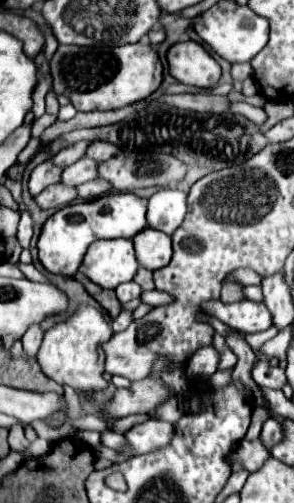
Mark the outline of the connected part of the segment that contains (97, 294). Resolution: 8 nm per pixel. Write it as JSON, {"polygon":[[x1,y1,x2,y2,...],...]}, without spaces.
{"polygon":[[85,275,79,277,79,281,85,285,85,289,89,291,89,295,93,295,103,309,107,309,107,313,111,315,111,319,115,319,121,311,121,303,119,299,115,297,115,291,109,291,109,289,103,289,103,287,97,287,91,279,85,279]]}

